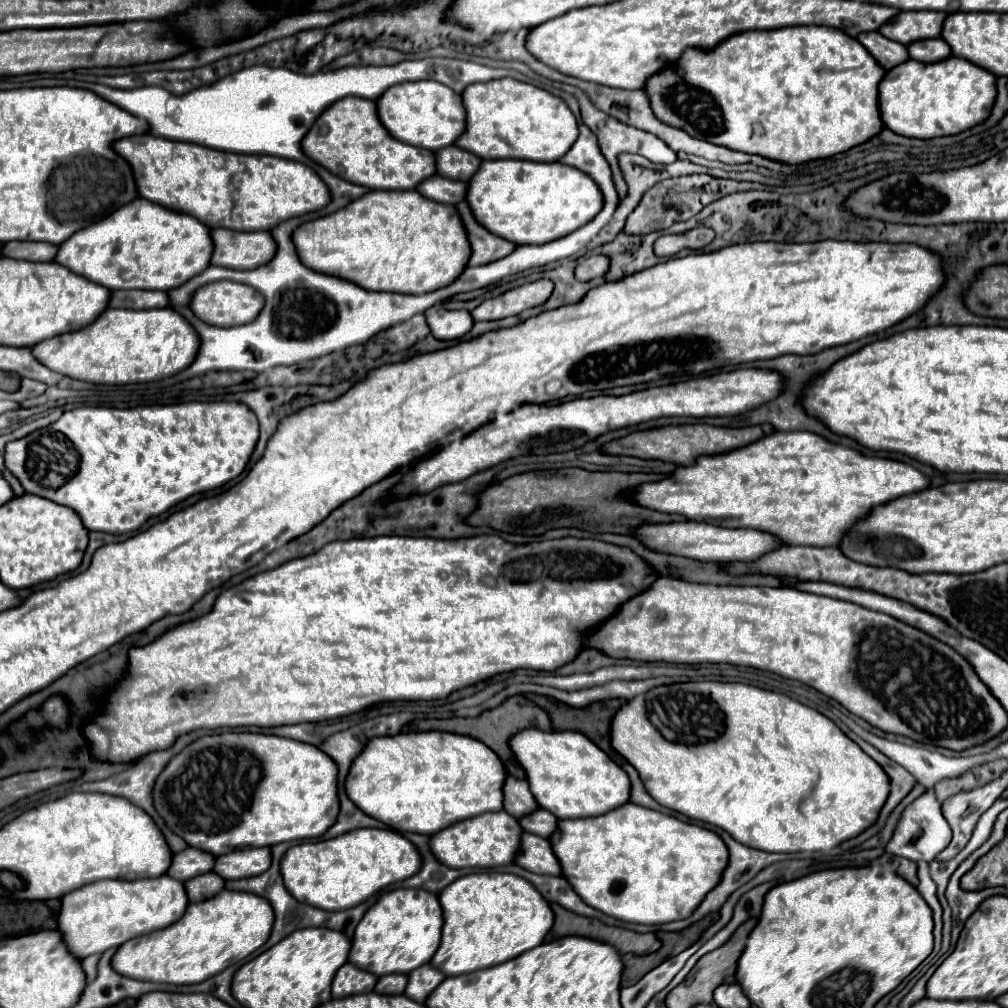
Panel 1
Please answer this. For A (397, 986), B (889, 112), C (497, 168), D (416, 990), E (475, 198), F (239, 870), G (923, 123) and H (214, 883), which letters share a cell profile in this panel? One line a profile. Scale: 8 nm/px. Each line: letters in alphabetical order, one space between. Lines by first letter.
A
B G
C E
D
F
H

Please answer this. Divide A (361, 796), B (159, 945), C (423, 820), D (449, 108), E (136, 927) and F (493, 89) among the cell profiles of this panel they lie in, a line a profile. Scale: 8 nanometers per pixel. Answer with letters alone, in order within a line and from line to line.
A C
B
D
E
F

